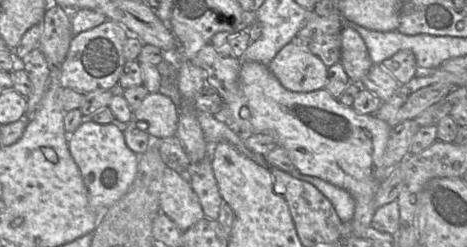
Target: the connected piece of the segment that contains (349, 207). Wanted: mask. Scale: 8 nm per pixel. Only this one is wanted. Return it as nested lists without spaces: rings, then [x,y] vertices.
[[[294,171],[290,175],[294,178],[314,185],[332,203],[342,222],[353,220],[355,200],[348,191],[318,177],[301,174],[299,171]]]

